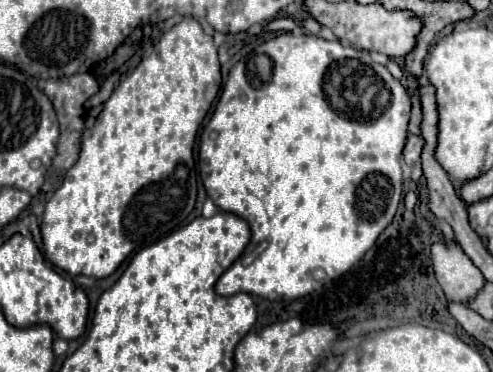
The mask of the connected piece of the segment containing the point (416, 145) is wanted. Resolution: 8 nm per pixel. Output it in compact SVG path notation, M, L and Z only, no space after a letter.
M410 136L408 144L404 148L404 162L412 168L412 180L414 182L418 182L420 176L422 176L422 166L420 166L422 144L424 144L424 140L420 136Z

